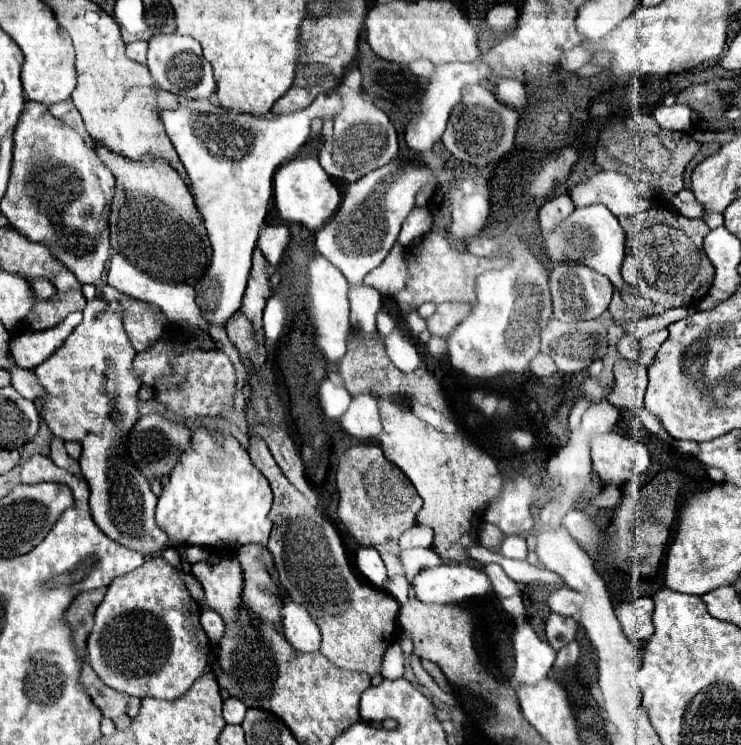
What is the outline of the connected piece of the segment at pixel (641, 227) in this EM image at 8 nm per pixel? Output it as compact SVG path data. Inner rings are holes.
M653 203L647 211L621 217L619 223L627 233L621 275L629 285L639 289L641 297L657 305L657 315L673 307L693 307L707 295L715 267L703 251L703 239L711 231L703 219L687 219L669 211L663 203Z

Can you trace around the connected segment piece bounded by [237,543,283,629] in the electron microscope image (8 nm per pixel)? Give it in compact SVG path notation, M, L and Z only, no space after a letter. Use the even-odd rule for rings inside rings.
M249 543L237 549L237 559L243 569L243 605L249 607L261 621L273 623L281 629L283 599L279 597L275 583L263 561L265 547Z

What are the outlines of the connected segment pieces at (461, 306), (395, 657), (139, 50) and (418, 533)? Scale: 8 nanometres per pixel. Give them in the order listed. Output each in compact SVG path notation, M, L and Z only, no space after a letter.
M441 303L433 317L427 319L429 333L437 337L449 337L451 331L471 313L469 303Z
M393 643L383 655L383 677L385 679L403 677L403 665L405 665L405 657L403 657L401 645Z
M133 41L127 45L127 57L137 61L137 63L145 63L145 55L147 55L147 41Z
M415 525L409 531L405 531L405 535L401 535L399 545L403 549L413 549L413 547L431 547L433 543L433 531L429 531L429 527L421 527Z

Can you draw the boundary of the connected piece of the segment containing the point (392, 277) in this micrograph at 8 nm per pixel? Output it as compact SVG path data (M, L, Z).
M395 241L385 261L363 279L363 285L377 289L381 295L395 295L397 291L405 289L407 279L409 269L405 261L405 247L399 245L399 241Z

